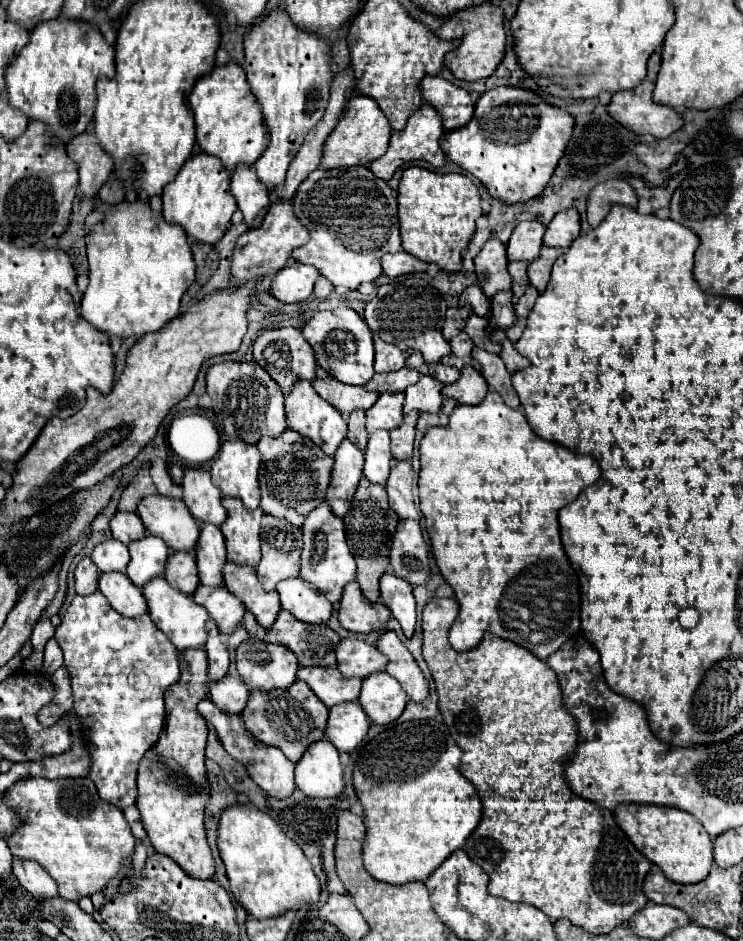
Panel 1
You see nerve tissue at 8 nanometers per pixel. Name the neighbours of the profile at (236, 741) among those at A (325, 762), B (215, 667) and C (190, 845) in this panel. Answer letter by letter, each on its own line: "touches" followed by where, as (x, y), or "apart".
A: touches (294, 777)
B: apart
C: touches (199, 711)

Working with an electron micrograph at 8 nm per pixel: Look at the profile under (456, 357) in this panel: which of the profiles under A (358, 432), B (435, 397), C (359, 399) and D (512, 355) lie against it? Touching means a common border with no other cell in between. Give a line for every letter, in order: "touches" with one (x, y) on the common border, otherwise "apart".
A: apart
B: apart
C: apart
D: apart

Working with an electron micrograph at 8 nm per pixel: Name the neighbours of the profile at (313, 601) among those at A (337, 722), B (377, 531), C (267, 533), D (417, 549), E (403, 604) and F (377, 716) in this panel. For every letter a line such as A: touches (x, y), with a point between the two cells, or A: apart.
A: apart
B: apart
C: touches (283, 580)
D: apart
E: apart
F: apart

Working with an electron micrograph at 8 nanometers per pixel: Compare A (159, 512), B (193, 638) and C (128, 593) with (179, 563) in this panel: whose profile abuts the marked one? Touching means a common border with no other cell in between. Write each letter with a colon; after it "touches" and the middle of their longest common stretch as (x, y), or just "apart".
A: touches (181, 550)
B: touches (174, 586)
C: apart

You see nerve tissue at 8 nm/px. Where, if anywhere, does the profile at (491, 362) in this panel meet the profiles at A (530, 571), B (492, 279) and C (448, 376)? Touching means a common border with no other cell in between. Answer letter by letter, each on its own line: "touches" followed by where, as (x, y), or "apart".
A: touches (502, 400)
B: apart
C: apart

